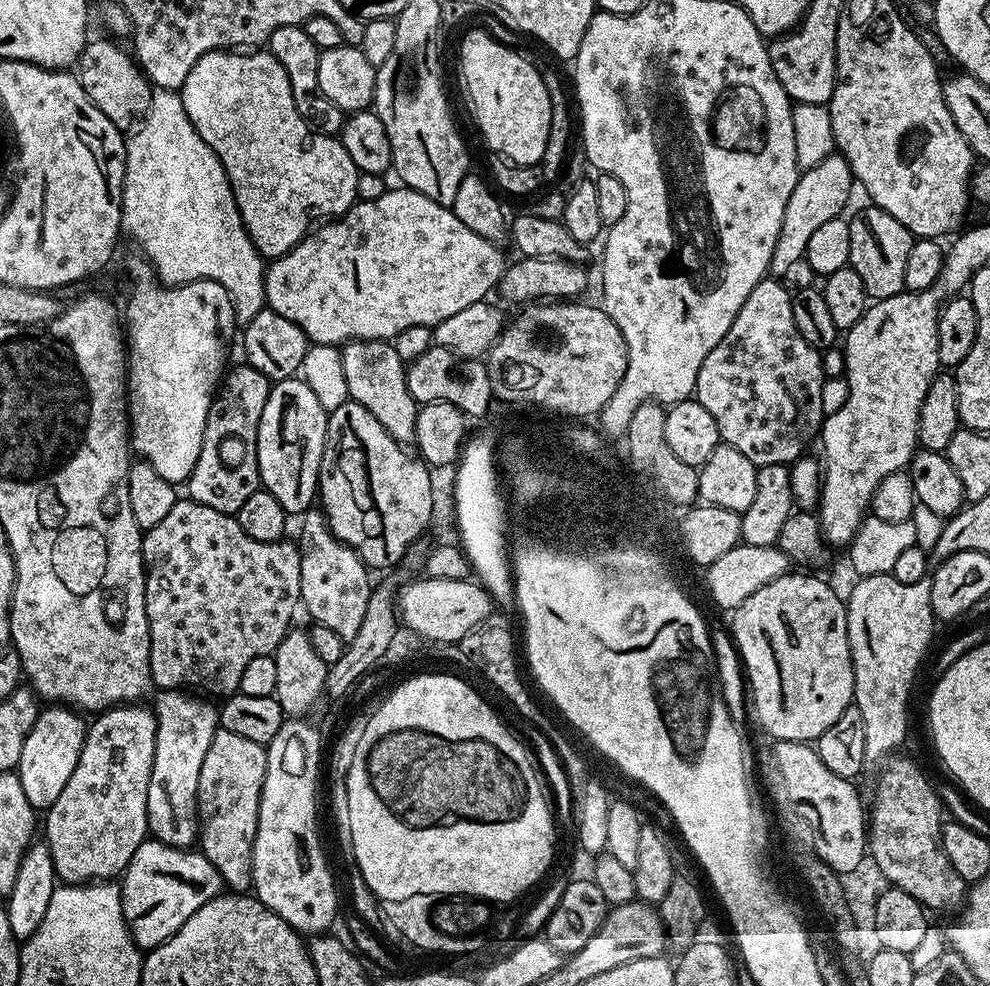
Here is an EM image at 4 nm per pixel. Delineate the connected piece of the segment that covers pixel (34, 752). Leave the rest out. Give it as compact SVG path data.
M48 706L38 714L26 738L26 746L22 746L18 769L22 791L26 793L26 798L30 798L33 808L47 810L54 798L62 794L66 782L70 782L70 774L74 774L74 766L78 766L85 731L85 717L67 706Z

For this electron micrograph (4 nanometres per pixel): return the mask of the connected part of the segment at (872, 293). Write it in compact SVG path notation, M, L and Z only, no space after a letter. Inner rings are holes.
M867 206L856 217L848 220L850 226L850 258L848 263L862 278L862 286L873 301L885 300L905 291L906 257L910 255L913 235L909 228L902 226L898 218L886 214L886 210Z

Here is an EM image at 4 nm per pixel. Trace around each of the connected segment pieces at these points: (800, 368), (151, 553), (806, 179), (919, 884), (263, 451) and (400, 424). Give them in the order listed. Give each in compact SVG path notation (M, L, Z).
M765 278L758 282L758 286L754 286L754 290L750 290L750 298L746 298L746 302L742 302L742 310L738 310L738 318L734 318L730 330L726 330L722 342L718 342L718 346L714 346L714 350L710 350L710 354L706 354L706 362L702 362L702 370L698 370L696 391L694 393L694 399L703 408L710 410L710 414L720 431L721 441L734 446L734 450L738 450L741 454L746 454L746 458L750 458L750 462L754 462L758 466L770 466L771 464L791 466L795 464L797 460L805 455L804 447L811 440L813 443L817 439L826 415L826 407L824 408L824 383L826 383L824 361L821 353L810 347L806 338L802 338L802 334L798 334L798 326L794 326L793 293L791 291L787 292L780 284L783 283L779 279Z
M191 498L177 499L174 510L158 522L158 526L147 529L143 533L144 541L144 593L146 594L146 614L150 626L150 670L152 671L152 683L160 690L195 690L209 697L220 696L227 698L239 693L242 674L246 666L253 658L271 656L282 642L282 638L293 627L292 615L296 608L301 607L300 583L302 582L302 566L300 565L300 549L288 538L281 538L274 542L258 542L242 530L242 526L236 521L235 515L227 512L219 512L210 506L202 506Z
M833 154L818 162L816 166L801 171L798 182L794 186L794 194L790 194L790 202L786 202L786 210L782 214L782 228L778 230L778 240L774 242L774 252L770 258L769 273L776 278L784 275L804 260L804 251L810 238L822 222L830 222L830 218L841 215L852 196L854 177L850 166L843 156Z
M893 757L881 774L874 802L868 812L868 854L876 860L889 885L900 888L914 897L921 905L934 910L959 909L966 900L968 882L962 878L946 858L945 850L940 845L943 828L944 806L937 789L932 788L919 766L908 758Z
M307 379L278 380L269 387L266 406L262 410L258 422L256 457L258 458L258 470L263 491L274 494L274 498L278 498L278 502L284 507L285 513L307 513L317 499L320 463L328 433L328 417L329 413L324 411L322 402L318 402L314 390L310 390Z
M349 340L340 348L342 370L346 374L346 390L351 403L362 406L382 422L386 434L400 445L408 446L416 439L416 399L408 389L406 362L387 340Z

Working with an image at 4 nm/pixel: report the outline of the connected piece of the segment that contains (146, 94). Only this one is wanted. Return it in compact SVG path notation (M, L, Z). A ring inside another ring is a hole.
M91 39L85 43L76 63L76 76L98 110L105 114L116 128L126 130L134 117L133 122L147 111L152 101L153 89L133 57L116 46L115 41L105 39Z

